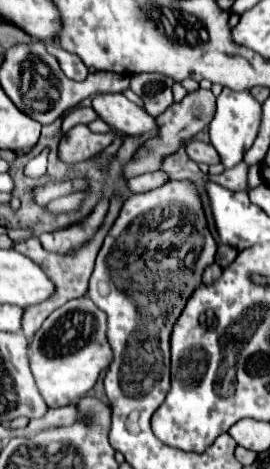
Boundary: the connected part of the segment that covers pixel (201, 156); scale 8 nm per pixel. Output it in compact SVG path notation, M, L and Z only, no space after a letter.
M186 141L186 153L192 161L196 163L206 163L206 165L216 165L220 163L220 155L216 153L216 149L210 143L202 143L202 141Z

